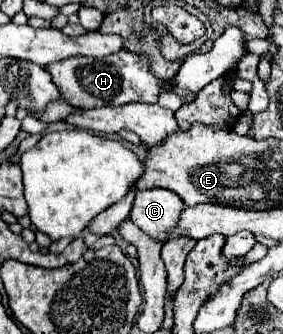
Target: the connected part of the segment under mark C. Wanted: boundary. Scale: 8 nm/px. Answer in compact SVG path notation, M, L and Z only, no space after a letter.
M164 189L136 191L130 219L150 237L166 243L166 231L176 223L184 201Z

